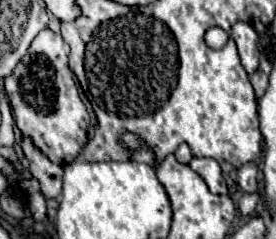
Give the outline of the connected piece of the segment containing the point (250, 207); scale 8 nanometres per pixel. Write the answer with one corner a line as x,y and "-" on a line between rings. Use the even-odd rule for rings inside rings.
256,192
253,194
245,193
238,203
238,209
243,216
252,215
255,212
257,203
260,200
260,195

